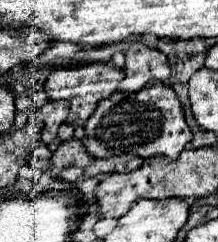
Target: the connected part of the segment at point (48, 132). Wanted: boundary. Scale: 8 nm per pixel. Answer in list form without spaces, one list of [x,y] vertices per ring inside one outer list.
[[[47,101],[37,111],[37,117],[43,123],[41,141],[47,145],[47,143],[51,143],[57,137],[59,125],[67,119],[67,101]]]

